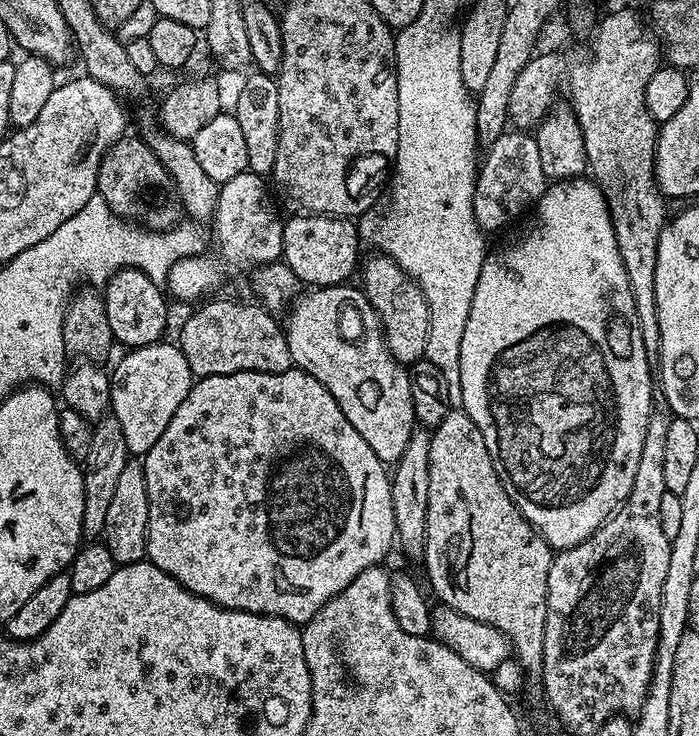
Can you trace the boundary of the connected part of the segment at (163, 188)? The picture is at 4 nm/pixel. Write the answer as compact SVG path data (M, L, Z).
M137 135L122 136L103 154L100 159L96 189L97 195L107 202L116 216L139 222L149 231L167 231L179 221L180 210L172 179L165 167L158 162L157 155Z

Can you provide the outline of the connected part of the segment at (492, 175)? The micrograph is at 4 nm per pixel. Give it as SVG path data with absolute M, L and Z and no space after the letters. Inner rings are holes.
M505 130L483 153L476 173L474 218L485 234L496 232L516 220L540 200L546 187L538 142L528 130Z

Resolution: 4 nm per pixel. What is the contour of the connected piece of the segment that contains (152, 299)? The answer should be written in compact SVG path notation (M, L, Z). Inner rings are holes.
M123 268L121 272L114 273L107 284L103 285L102 295L106 306L106 319L110 322L112 339L117 345L125 344L123 347L131 350L159 344L165 339L169 301L166 299L165 289L157 281L142 274L142 270Z

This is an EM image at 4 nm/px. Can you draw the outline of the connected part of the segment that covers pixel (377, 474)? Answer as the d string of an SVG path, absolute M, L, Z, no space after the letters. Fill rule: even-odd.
M295 366L285 372L239 372L225 376L199 377L193 383L190 394L186 394L182 406L178 406L174 418L170 418L170 426L166 426L162 438L158 438L158 442L154 442L154 446L150 446L150 450L142 457L142 463L146 474L146 502L150 506L147 559L154 566L158 566L158 570L170 574L170 578L177 580L183 588L190 590L195 596L201 596L214 602L220 608L231 608L234 612L253 612L259 616L277 616L297 626L303 626L314 618L314 614L318 614L318 610L322 610L322 606L326 606L326 602L330 602L330 598L334 598L342 590L346 590L346 586L350 586L350 582L354 582L354 578L358 578L358 574L362 574L367 568L383 565L385 563L384 555L394 548L396 523L394 522L394 502L392 501L392 482L389 469L380 461L378 454L374 454L374 450L370 450L370 446L366 446L366 438L362 438L362 434L358 434L358 430L354 430L354 426L350 426L350 421L346 419L346 414L342 414L338 402L334 402L330 390L326 390L326 386L322 386L322 382L318 382L310 374L301 372Z

